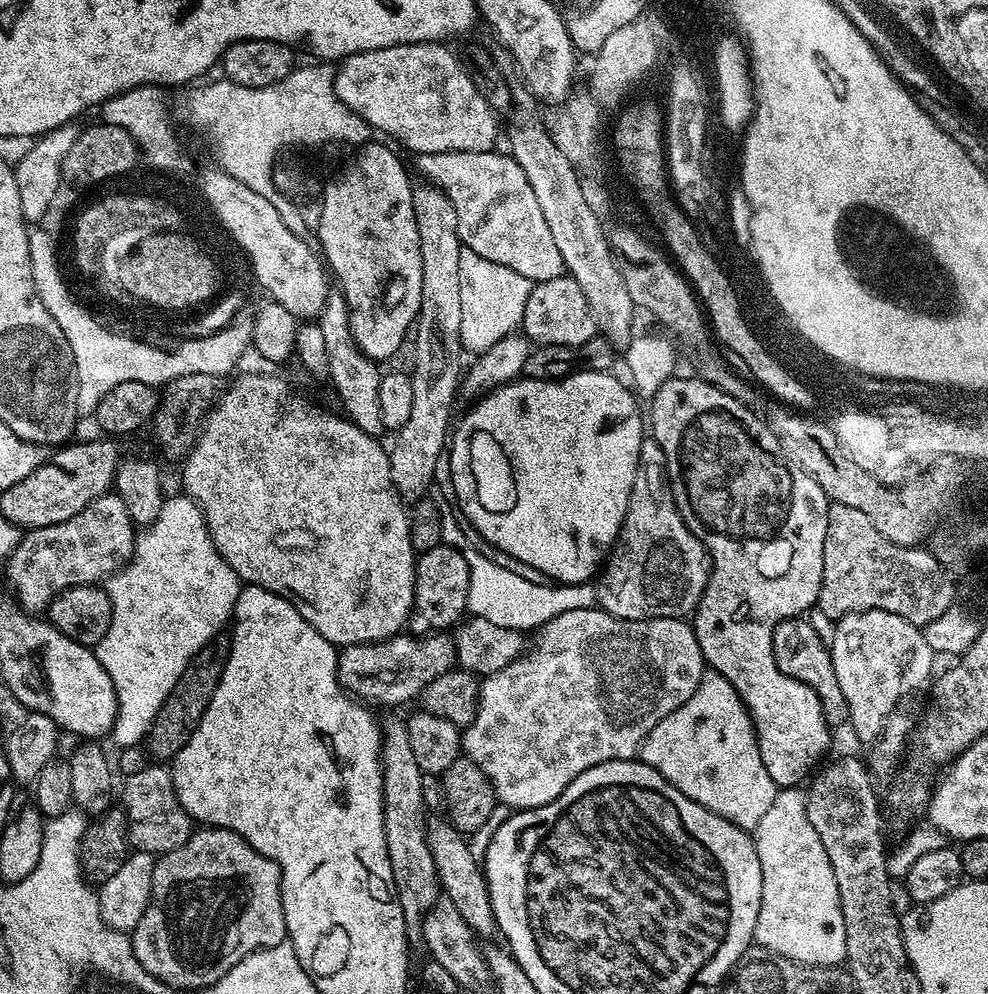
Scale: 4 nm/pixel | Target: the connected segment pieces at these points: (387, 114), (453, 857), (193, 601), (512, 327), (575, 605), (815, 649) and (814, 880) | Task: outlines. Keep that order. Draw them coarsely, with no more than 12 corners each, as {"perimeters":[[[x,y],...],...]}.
{"perimeters":[[[440,42],[346,56],[338,98],[412,154],[490,152],[497,113]],[[444,820],[427,844],[445,899],[477,937],[498,929],[481,863]],[[169,495],[106,581],[120,748],[229,627],[241,578]],[[461,251],[462,334],[472,354],[521,327],[533,281]],[[441,503],[442,541],[470,566],[468,612],[528,634],[596,604],[596,585],[496,566]],[[804,618],[774,630],[778,670],[814,690],[830,726],[848,703],[829,645]],[[781,788],[754,829],[755,943],[846,960],[838,882],[806,795]]]}

